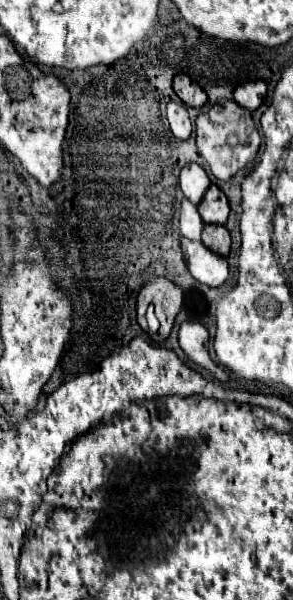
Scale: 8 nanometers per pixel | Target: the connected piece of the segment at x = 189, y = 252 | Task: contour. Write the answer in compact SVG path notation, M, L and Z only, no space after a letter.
M181 237L181 249L183 249L185 261L189 257L187 267L197 281L209 287L219 287L227 279L229 275L227 259L225 257L221 259L211 249L205 249L201 241L189 241L187 237Z

